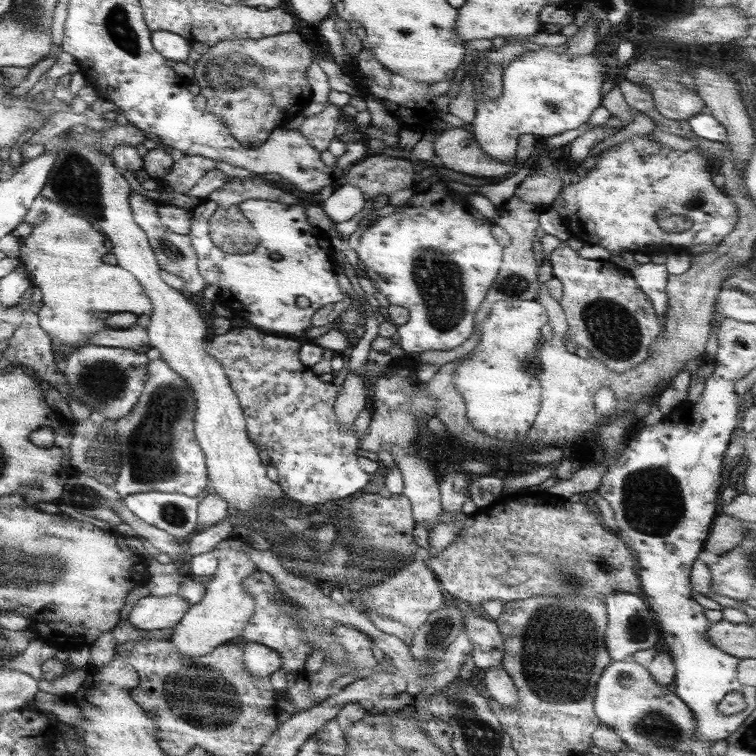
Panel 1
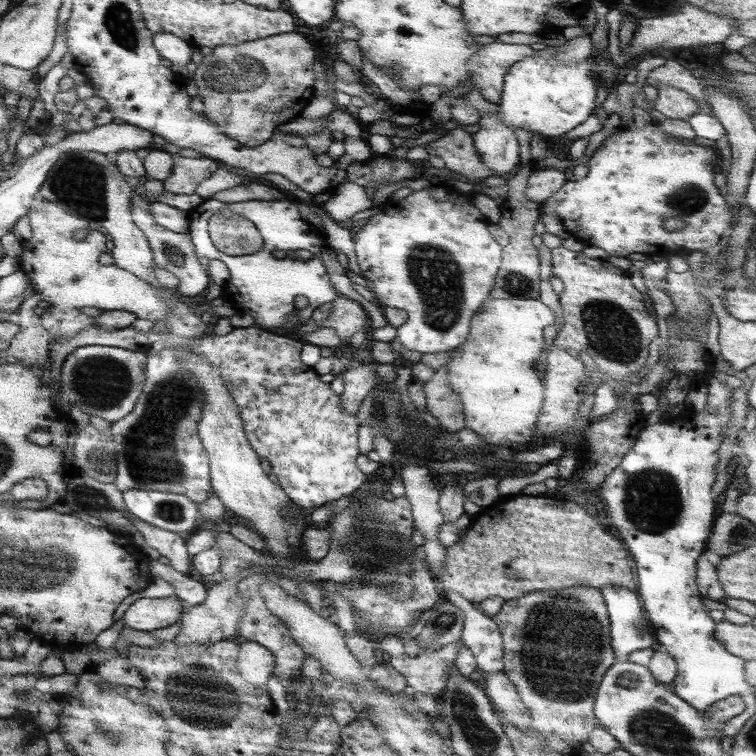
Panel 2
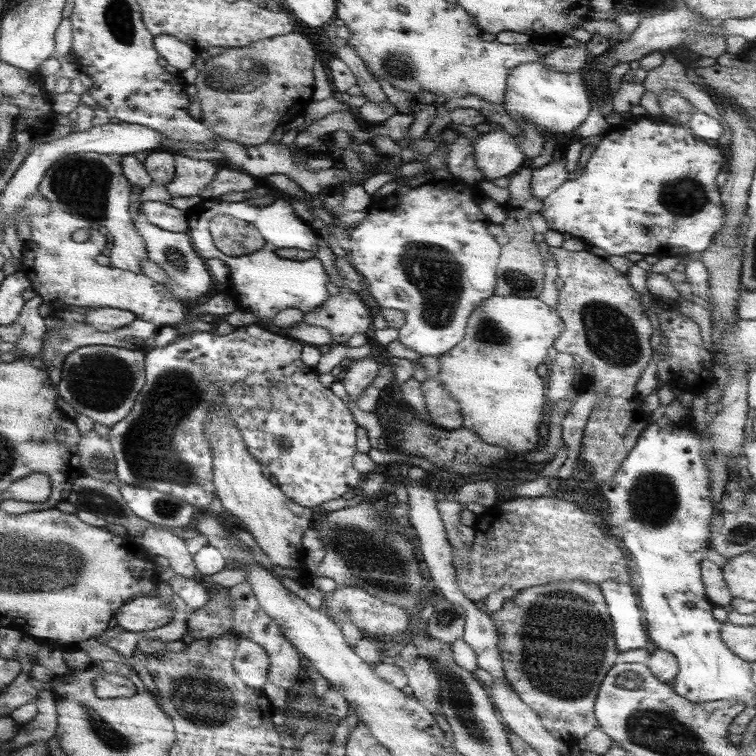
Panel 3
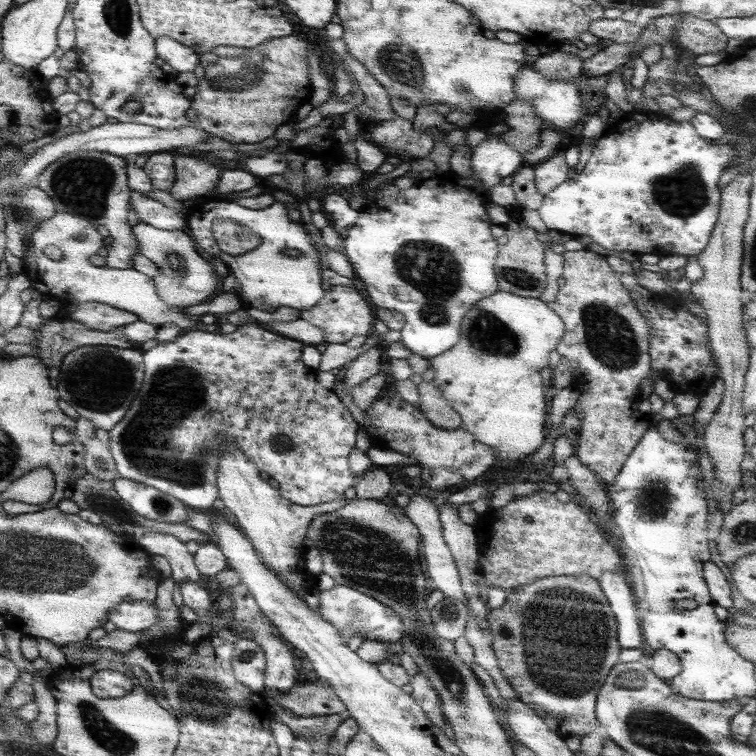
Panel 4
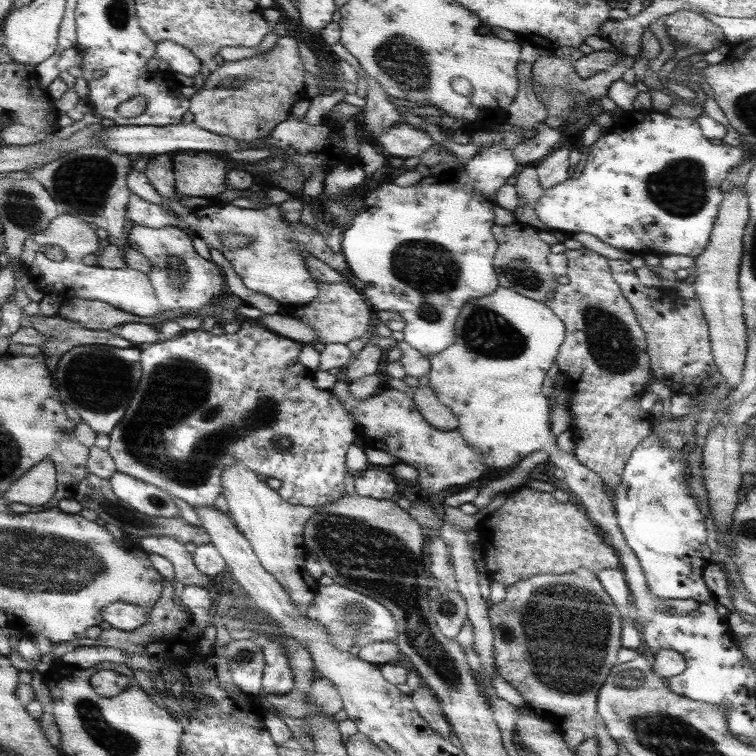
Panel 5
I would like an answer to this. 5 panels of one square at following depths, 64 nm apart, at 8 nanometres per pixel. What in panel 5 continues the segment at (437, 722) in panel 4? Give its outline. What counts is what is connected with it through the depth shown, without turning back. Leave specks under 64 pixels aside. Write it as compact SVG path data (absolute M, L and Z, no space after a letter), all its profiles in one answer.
M420 681L419 686L419 689L410 692L410 699L415 711L435 734L440 735L441 738L447 741L450 727L441 713L438 700Z

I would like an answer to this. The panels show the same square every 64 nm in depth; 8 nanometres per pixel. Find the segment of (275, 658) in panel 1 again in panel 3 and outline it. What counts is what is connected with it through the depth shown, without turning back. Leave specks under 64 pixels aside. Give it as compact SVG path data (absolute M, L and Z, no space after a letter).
M236 638L232 667L237 678L253 689L261 689L266 682L269 659L261 646L251 640Z

